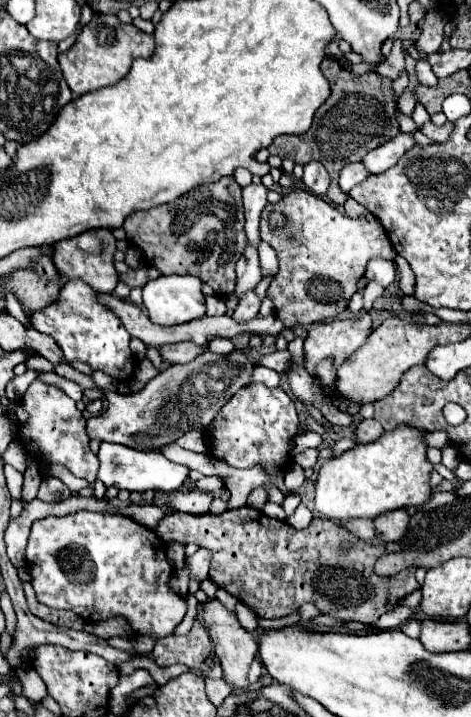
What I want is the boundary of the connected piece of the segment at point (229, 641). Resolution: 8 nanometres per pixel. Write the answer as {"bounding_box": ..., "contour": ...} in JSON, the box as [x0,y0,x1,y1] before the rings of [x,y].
{"bounding_box":[201,599,257,693],"contour":[[[207,599],[205,603],[205,609],[201,613],[201,619],[209,631],[209,637],[215,645],[215,653],[219,657],[219,663],[223,667],[223,679],[231,685],[231,691],[235,693],[245,693],[249,689],[249,681],[247,681],[247,673],[249,673],[249,667],[251,667],[251,661],[255,659],[257,655],[257,641],[255,637],[245,631],[237,617],[233,613],[229,613],[217,599]]]}

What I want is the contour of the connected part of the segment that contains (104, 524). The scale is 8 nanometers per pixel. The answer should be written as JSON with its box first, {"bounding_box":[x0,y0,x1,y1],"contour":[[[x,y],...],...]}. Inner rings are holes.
{"bounding_box":[25,511,187,639],"contour":[[[77,511],[65,517],[45,517],[35,521],[25,559],[39,603],[53,609],[71,609],[83,619],[95,615],[93,621],[125,617],[135,629],[139,629],[139,635],[159,639],[171,635],[187,613],[187,599],[171,591],[169,582],[173,567],[167,561],[165,547],[165,542],[149,527],[139,525],[129,517]]]}

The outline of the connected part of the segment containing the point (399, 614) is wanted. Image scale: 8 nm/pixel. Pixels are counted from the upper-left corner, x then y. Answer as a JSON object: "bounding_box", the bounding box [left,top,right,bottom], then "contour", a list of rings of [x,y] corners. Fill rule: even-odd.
{"bounding_box":[375,605,415,629],"contour":[[[399,605],[399,607],[395,607],[391,613],[385,613],[385,615],[375,623],[375,627],[377,627],[377,629],[397,629],[397,627],[401,627],[403,623],[407,623],[413,615],[415,615],[415,609],[405,607],[405,605]]]}

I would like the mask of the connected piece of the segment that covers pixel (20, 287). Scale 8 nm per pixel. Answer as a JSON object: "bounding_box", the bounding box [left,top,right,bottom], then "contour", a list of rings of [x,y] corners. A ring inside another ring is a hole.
{"bounding_box":[3,269,61,313],"contour":[[[21,269],[21,271],[13,271],[5,279],[3,289],[15,291],[15,295],[21,301],[21,305],[29,307],[29,311],[35,313],[35,311],[41,311],[43,307],[47,307],[49,303],[57,301],[57,293],[61,289],[61,281],[49,283],[47,279],[41,279],[39,275],[35,275],[33,271]]]}

